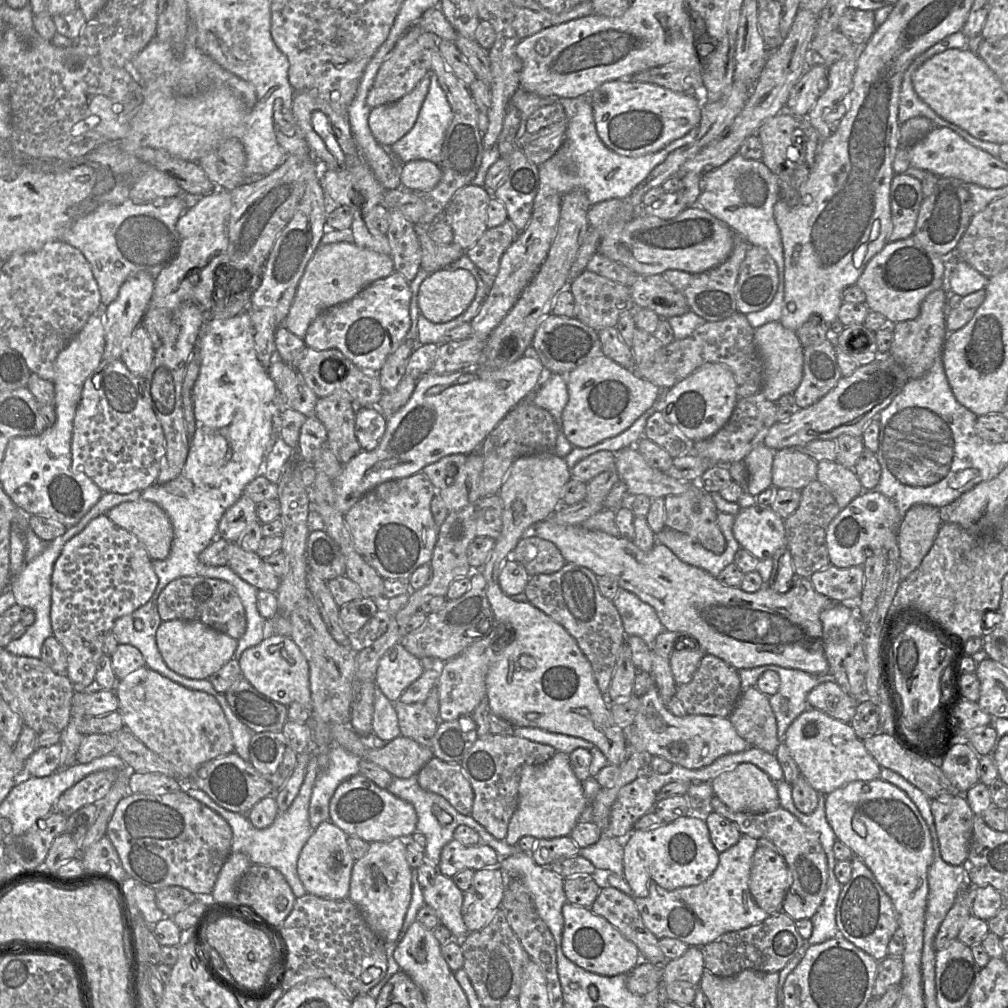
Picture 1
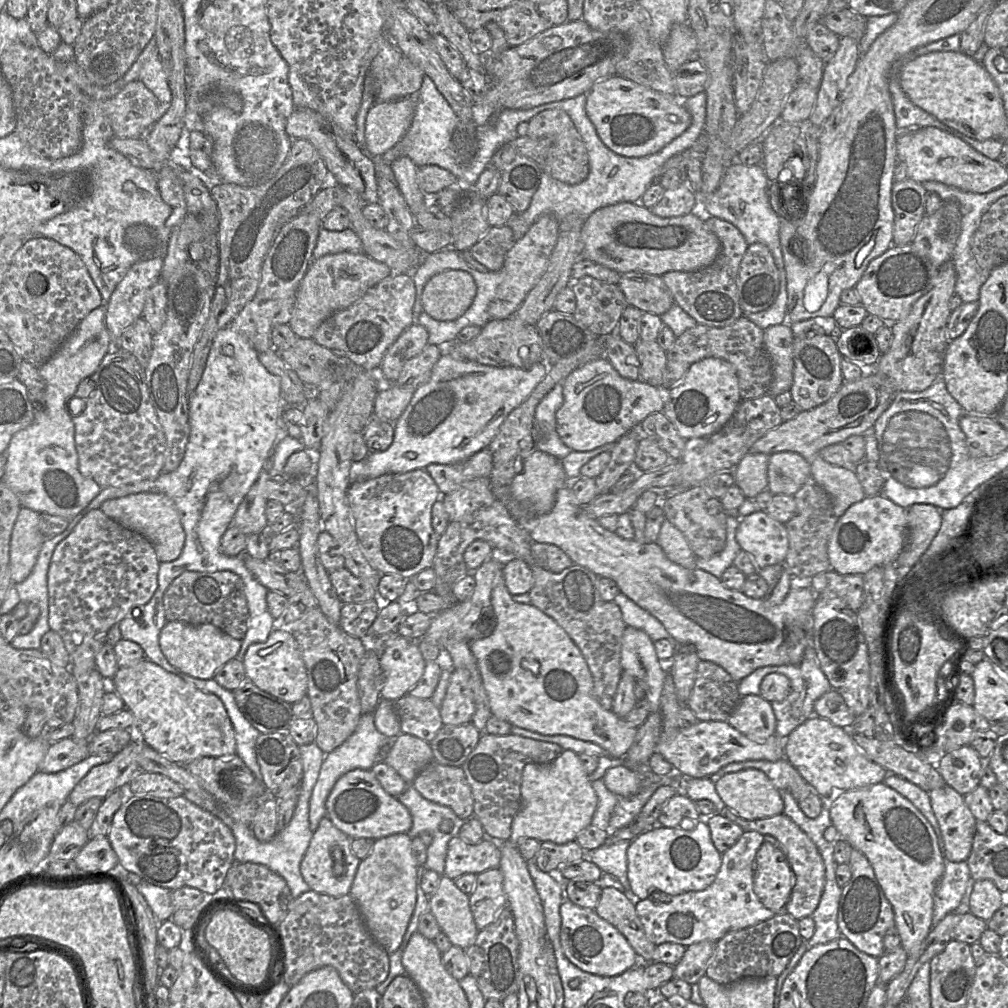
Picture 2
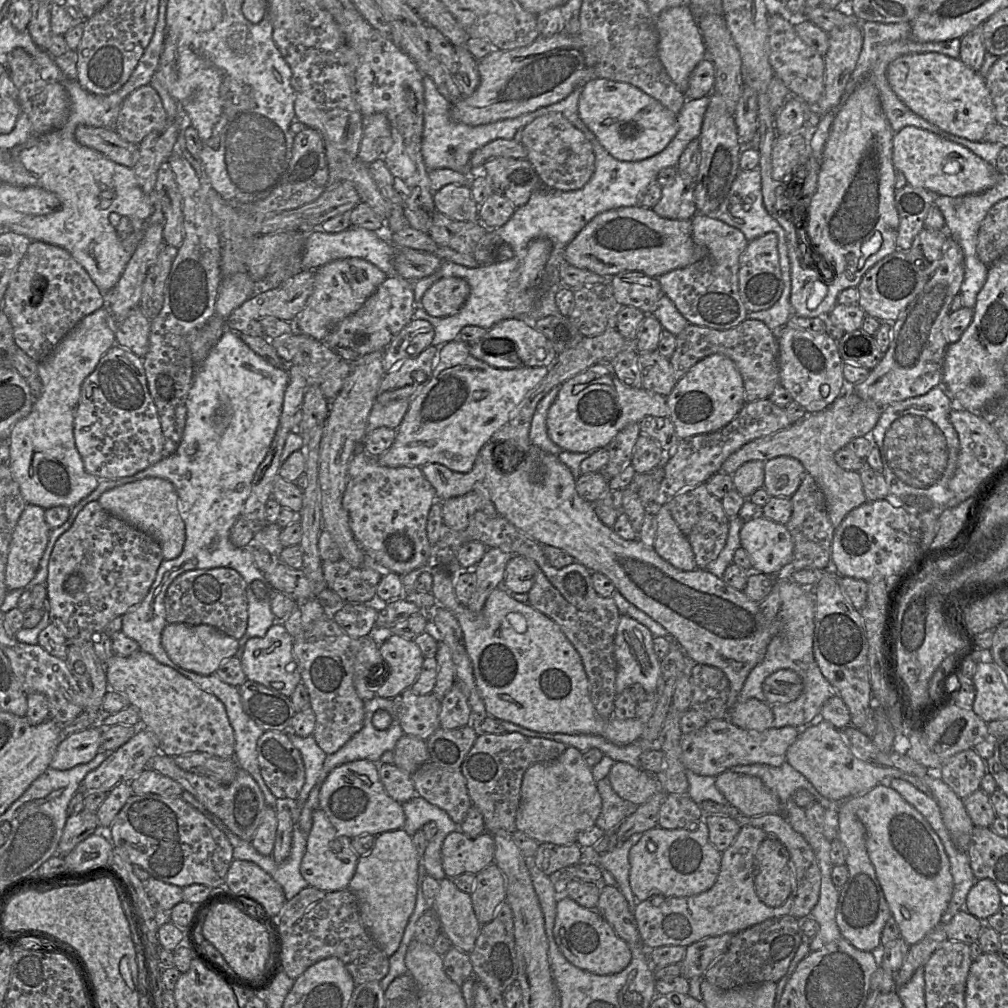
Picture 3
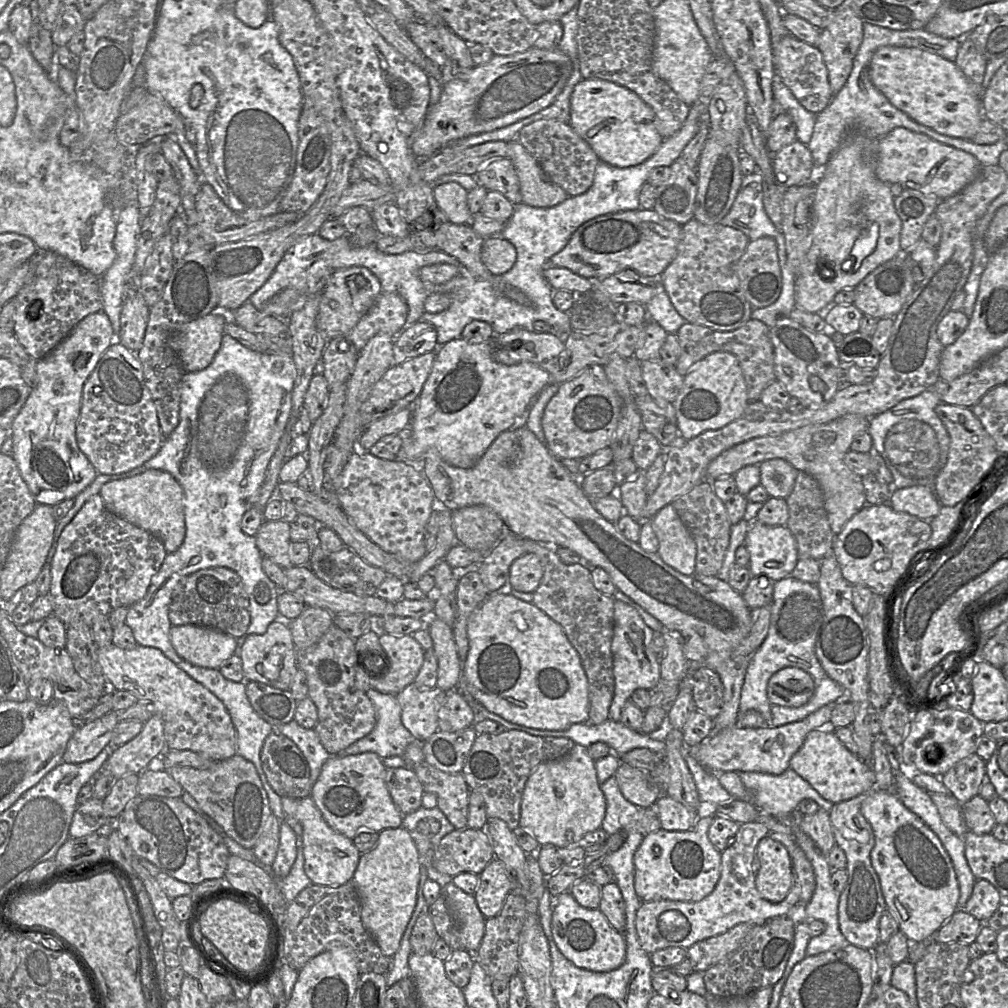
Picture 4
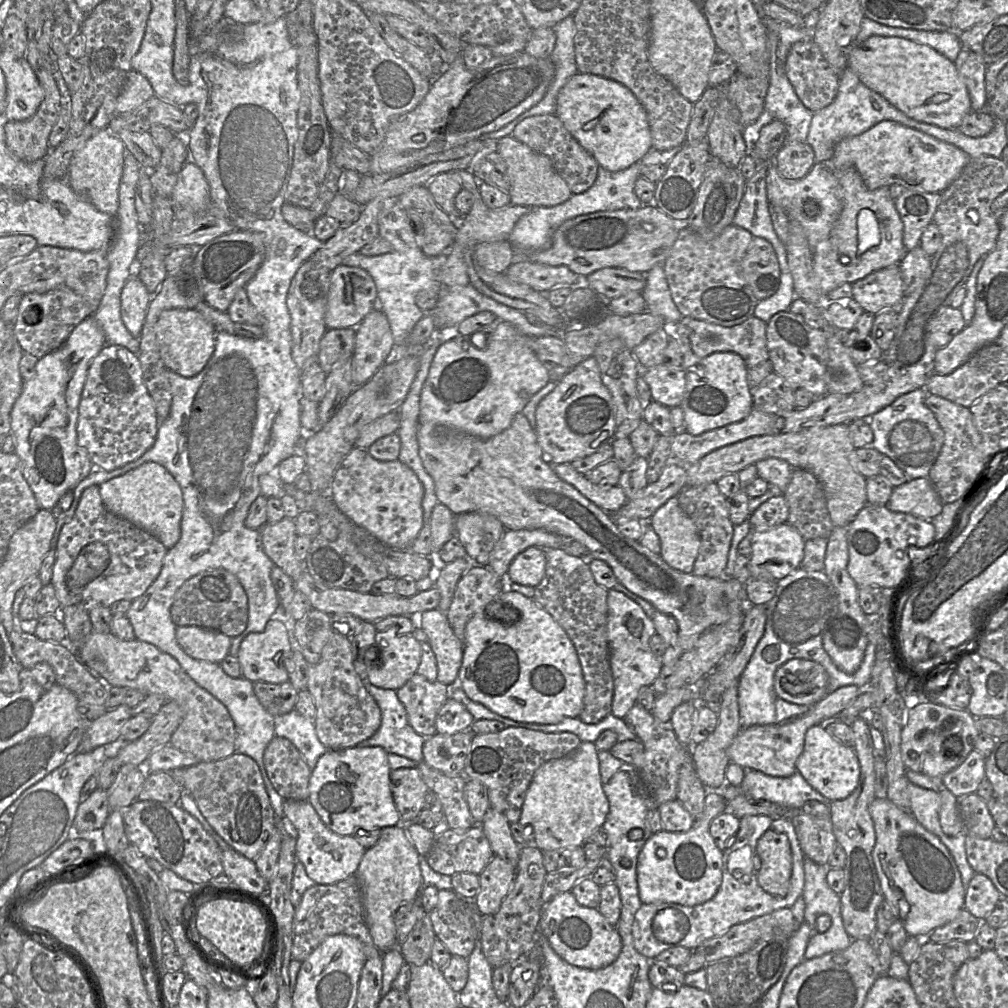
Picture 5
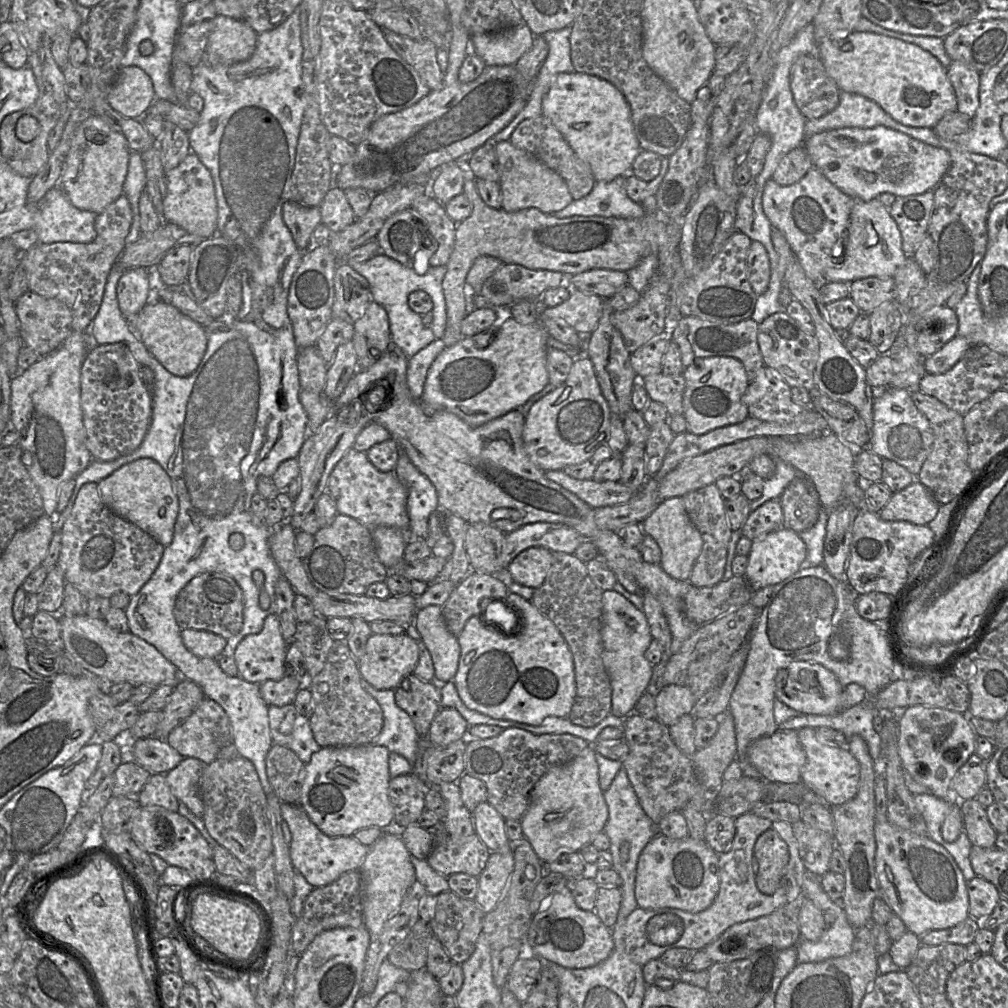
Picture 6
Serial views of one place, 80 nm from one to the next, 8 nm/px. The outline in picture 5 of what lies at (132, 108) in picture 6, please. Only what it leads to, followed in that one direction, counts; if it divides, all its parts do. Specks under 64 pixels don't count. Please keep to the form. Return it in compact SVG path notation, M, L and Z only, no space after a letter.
M130 70L117 100L117 115L126 115L135 111L154 96L155 92L149 80L138 71Z

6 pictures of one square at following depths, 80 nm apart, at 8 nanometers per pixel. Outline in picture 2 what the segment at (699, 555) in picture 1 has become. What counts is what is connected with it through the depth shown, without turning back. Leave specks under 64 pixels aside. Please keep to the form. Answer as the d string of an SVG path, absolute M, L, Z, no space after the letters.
M728 515L726 519L726 545L717 555L702 559L696 558L696 568L703 569L717 578L721 578L724 571L733 564L733 561L740 551L740 545L736 540L736 530L739 525L739 516Z

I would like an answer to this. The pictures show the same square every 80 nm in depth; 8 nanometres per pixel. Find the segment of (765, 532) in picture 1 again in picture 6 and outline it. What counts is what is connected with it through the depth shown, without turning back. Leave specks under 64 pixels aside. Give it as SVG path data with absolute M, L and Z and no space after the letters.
M781 527L752 541L752 547L747 557L748 565L745 578L752 590L756 591L766 586L775 586L799 571L806 565L807 548L798 533Z

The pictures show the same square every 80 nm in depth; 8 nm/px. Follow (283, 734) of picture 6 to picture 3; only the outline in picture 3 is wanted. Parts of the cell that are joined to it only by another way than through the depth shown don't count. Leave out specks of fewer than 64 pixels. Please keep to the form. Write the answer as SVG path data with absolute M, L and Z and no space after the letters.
M291 730L286 733L300 752L305 767L305 783L298 798L294 800L294 802L303 805L318 781L327 754L319 747L313 735L301 737Z

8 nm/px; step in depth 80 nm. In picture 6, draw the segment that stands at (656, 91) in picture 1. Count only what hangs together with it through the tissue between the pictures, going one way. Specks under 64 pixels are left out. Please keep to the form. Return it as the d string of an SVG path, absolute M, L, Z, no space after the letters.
M579 72L557 74L542 99L542 115L563 135L577 156L589 165L596 182L608 182L628 174L642 150L624 95L613 84L597 76Z

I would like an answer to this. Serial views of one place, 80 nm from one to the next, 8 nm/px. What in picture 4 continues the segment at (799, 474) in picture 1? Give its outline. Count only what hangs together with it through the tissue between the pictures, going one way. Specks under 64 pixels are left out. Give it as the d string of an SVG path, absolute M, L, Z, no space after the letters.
M770 459L759 464L760 484L770 497L786 499L792 492L798 470L784 459Z

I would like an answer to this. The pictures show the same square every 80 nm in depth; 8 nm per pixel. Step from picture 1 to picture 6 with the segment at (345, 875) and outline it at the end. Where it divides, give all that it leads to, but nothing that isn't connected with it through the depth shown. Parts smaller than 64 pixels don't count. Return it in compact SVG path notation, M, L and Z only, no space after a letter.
M282 802L281 812L292 835L289 844L292 865L313 887L329 885L348 871L360 870L371 847L361 844L353 836L327 836L311 821L306 811L299 804Z

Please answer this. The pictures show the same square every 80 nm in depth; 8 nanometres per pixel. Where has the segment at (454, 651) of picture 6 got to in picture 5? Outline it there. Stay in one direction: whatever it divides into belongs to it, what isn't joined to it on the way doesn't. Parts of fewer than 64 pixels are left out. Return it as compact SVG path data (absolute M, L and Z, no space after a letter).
M440 609L421 613L417 619L427 635L427 643L435 654L437 661L437 681L447 686L454 686L462 665L464 643L454 634L452 627Z

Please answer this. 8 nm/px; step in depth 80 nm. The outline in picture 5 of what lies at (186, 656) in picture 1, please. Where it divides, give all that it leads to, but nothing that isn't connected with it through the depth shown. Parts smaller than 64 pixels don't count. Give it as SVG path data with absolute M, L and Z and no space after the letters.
M179 626L176 639L190 657L211 663L220 663L231 647L232 638L212 629L197 626Z

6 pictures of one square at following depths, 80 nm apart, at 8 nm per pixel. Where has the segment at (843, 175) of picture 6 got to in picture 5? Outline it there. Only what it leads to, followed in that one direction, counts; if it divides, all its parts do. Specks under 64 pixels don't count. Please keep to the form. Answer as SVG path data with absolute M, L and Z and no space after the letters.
M882 121L859 135L845 138L837 143L830 162L838 171L849 167L855 168L870 190L889 188L896 184L906 190L941 193L958 178L970 158L967 153L954 145L897 122Z

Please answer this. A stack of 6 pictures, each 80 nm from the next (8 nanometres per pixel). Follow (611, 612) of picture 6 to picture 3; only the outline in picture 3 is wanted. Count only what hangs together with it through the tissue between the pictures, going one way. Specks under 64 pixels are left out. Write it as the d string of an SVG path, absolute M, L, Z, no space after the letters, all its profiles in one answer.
M620 616L614 640L616 694L620 694L633 684L642 685L646 693L657 692L660 676L660 660L654 652L653 638L653 634L646 626L629 616Z

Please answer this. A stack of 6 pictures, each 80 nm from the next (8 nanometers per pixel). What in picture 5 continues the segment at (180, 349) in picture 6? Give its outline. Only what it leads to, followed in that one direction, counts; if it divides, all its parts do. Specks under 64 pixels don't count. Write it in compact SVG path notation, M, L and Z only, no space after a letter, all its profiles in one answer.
M169 309L160 314L155 333L166 368L180 376L193 377L203 370L211 358L218 332L195 309Z

